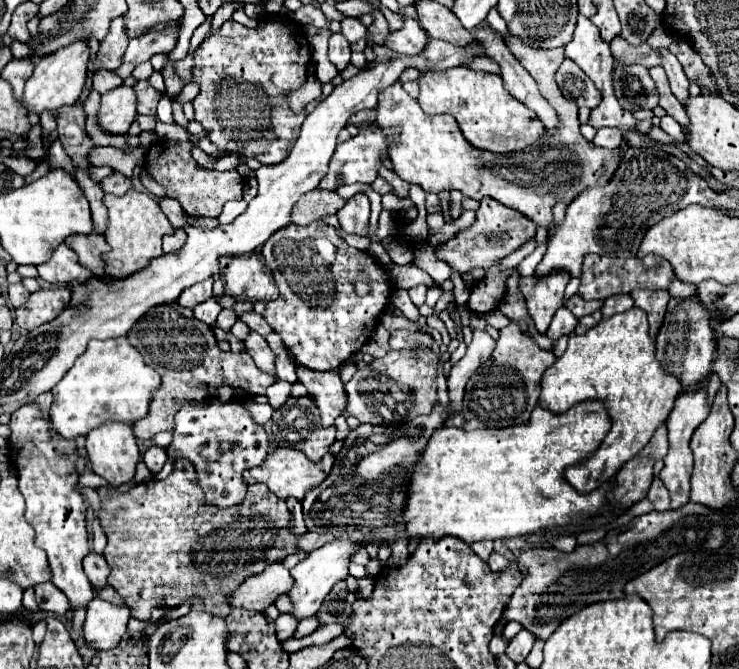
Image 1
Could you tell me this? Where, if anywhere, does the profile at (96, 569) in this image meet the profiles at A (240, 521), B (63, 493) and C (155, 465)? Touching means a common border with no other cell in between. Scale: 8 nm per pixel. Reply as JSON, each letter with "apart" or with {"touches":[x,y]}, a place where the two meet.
{"A":{"touches":[108,567]},"B":{"touches":[85,571]},"C":"apart"}

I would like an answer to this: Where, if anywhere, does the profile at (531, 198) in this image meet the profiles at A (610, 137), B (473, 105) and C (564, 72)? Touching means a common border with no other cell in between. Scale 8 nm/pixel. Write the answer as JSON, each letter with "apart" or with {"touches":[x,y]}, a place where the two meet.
{"A":{"touches":[601,146]},"B":{"touches":[467,140]},"C":{"touches":[559,87]}}

